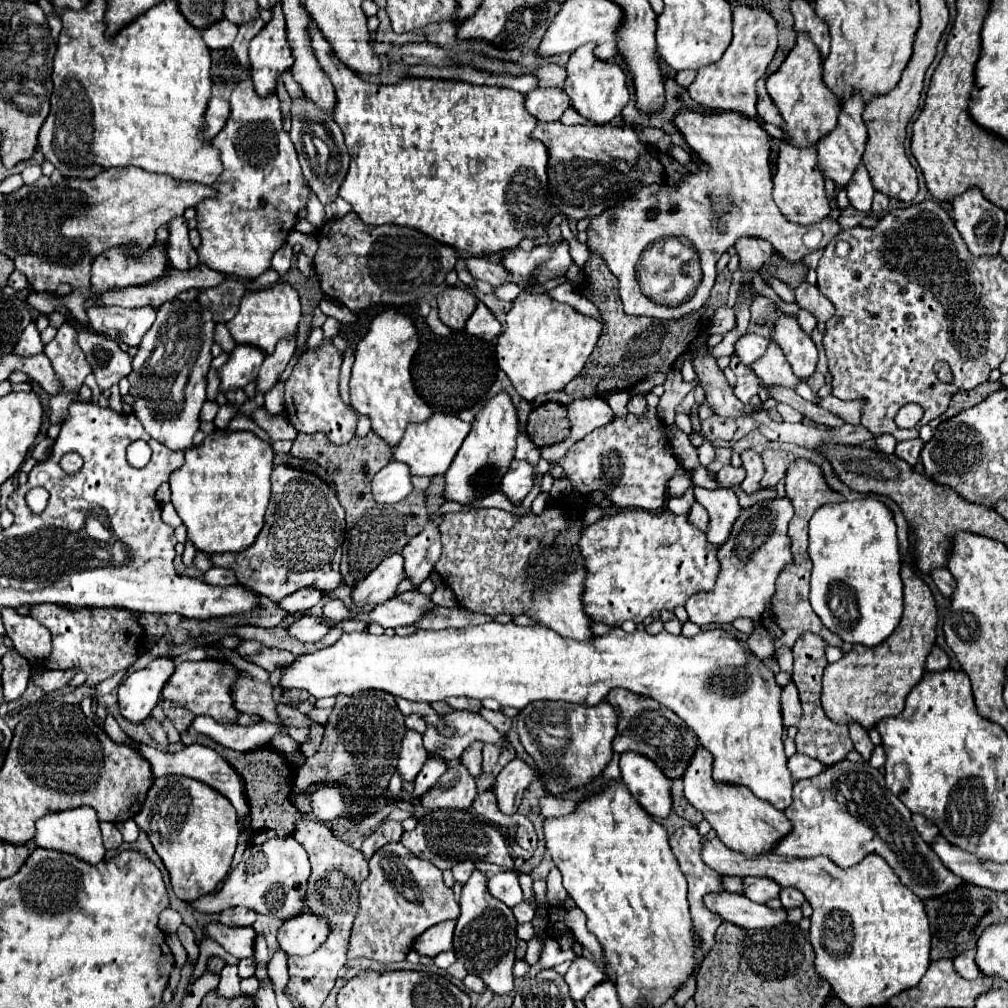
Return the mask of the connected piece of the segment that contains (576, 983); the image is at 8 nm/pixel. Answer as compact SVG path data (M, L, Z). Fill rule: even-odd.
M583 956L574 960L565 973L565 981L571 991L571 999L581 1001L595 985L603 983L607 977L594 961Z

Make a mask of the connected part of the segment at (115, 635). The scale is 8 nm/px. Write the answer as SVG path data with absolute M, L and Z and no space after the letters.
M35 605L31 607L31 617L37 619L41 625L45 625L51 631L53 637L53 653L45 661L51 669L71 669L77 667L79 671L87 673L87 685L95 687L107 677L115 675L121 669L127 669L135 657L137 649L143 639L143 627L135 621L135 615L127 609L79 609L75 613L69 613L65 607L59 605Z

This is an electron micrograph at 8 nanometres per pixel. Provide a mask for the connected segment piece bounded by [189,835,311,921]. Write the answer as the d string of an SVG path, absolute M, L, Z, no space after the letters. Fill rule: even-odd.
M275 837L265 841L263 845L247 847L239 865L227 875L221 891L213 895L203 895L189 903L191 909L199 913L221 913L233 907L247 907L263 915L271 915L273 919L293 919L305 911L305 895L307 895L307 879L309 879L309 859L305 849L289 837Z

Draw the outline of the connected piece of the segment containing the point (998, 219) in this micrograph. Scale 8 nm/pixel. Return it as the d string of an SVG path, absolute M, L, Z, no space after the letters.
M969 189L953 201L953 221L971 255L999 255L999 243L1007 229L1005 211L987 201L979 191Z

